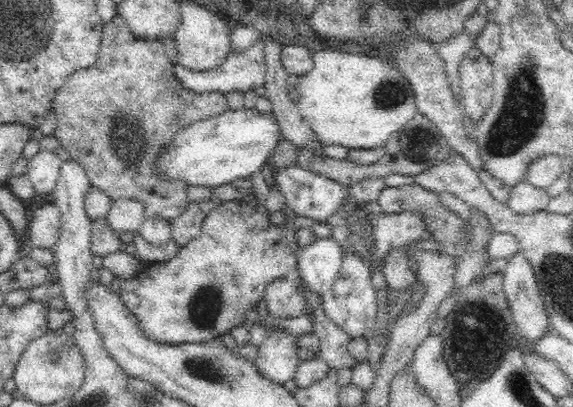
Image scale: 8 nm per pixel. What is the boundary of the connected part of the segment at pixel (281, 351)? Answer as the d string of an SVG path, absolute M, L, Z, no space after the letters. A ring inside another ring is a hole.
M284 329L266 337L253 363L264 379L280 387L286 386L286 382L294 380L300 363L296 356L295 337Z

